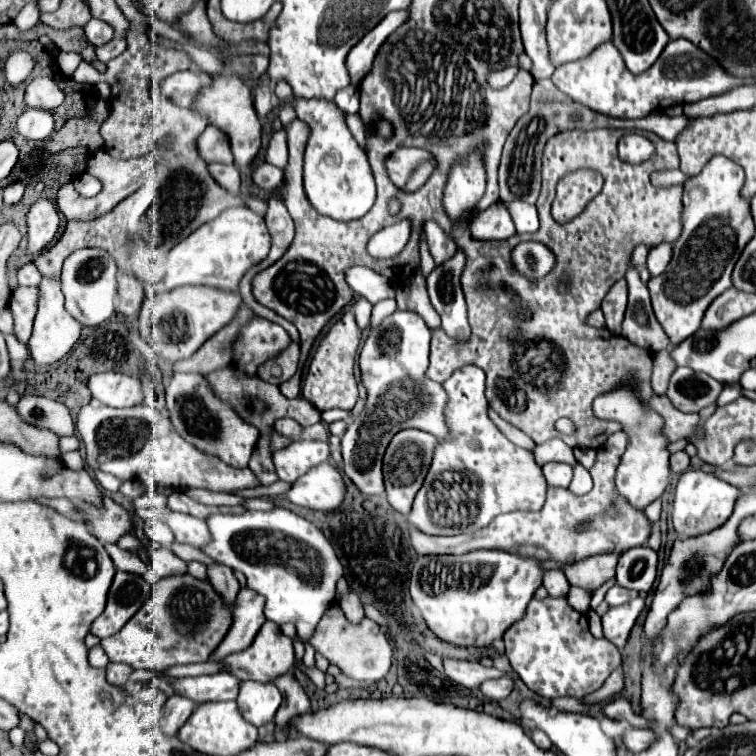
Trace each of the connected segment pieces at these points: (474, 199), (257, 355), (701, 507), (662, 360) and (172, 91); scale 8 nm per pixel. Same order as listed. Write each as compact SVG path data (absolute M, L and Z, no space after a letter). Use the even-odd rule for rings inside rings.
M472 153L454 165L448 185L444 189L444 207L450 219L458 219L470 207L476 207L484 195L486 173L480 161L480 153Z
M254 319L250 325L244 327L240 341L236 343L236 355L234 365L240 367L246 373L256 373L258 361L264 361L268 357L274 357L290 343L288 333L266 319Z
M694 469L684 471L678 479L678 485L674 491L674 503L672 503L672 525L674 525L676 533L694 537L694 535L702 535L706 531L720 527L732 515L738 495L740 495L740 491L734 485L718 479L712 473L694 471Z
M662 349L654 353L654 371L652 371L652 389L656 395L664 395L668 387L668 379L674 373L676 365L674 359L670 357L668 349Z
M180 71L170 75L162 85L160 91L162 95L166 95L174 105L178 107L192 107L200 89L204 89L204 85L210 85L210 77L206 73L200 71Z

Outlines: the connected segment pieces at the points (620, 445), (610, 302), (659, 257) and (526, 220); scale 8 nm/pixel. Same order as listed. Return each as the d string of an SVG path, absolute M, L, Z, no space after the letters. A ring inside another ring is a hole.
M624 431L614 433L608 437L606 445L598 451L596 465L590 469L594 479L594 489L588 495L574 495L568 489L560 487L548 487L546 503L536 513L504 513L498 515L488 527L476 531L476 533L464 533L464 535L452 535L452 537L434 537L418 531L416 527L410 527L410 541L418 555L462 555L474 549L508 549L512 553L522 553L528 557L538 559L554 559L562 563L580 561L584 557L596 555L596 553L624 553L624 549L644 545L650 535L650 523L644 517L642 511L632 509L624 499L618 497L614 489L614 473L620 463L620 457L628 445L628 437ZM610 503L616 503L620 515L618 517L604 517L604 511ZM590 519L590 529L580 533L580 525Z
M620 279L618 283L614 283L614 287L610 289L610 293L602 301L602 313L606 317L606 327L614 335L622 333L620 329L622 329L624 311L626 311L626 295L628 295L626 281Z
M664 243L664 245L658 245L658 247L652 247L650 249L650 255L648 255L648 271L650 271L652 277L664 273L666 265L670 263L668 253L672 253L672 245L670 243Z
M525 201L506 202L506 207L512 211L512 219L518 234L536 233L540 229L540 221L535 205L530 205Z

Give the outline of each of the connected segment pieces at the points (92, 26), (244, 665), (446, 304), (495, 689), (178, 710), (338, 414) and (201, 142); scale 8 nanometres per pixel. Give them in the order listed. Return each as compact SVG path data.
M92 17L86 25L84 25L86 37L92 45L104 45L114 37L114 29L110 29L110 25L106 25L104 21L98 21L96 17Z
M266 621L262 625L262 629L258 631L258 637L254 639L254 643L248 649L244 649L242 653L234 653L232 657L226 657L224 663L228 665L226 671L230 671L232 675L236 675L242 681L252 679L252 681L260 681L260 683L272 683L278 677L286 675L292 669L292 665L294 665L292 639L286 637L286 635L282 635L280 627L276 623Z
M462 249L454 253L454 257L438 267L428 275L428 295L442 317L442 329L456 339L470 337L466 301L460 287L460 275L466 265L466 255Z
M504 675L504 677L500 677L500 679L484 681L482 687L480 687L480 691L484 693L484 697L488 697L488 699L492 699L492 701L506 699L506 697L512 693L512 689L514 689L514 681L512 681L508 675Z
M172 695L166 699L164 705L164 717L162 717L162 729L168 735L176 735L178 729L186 723L186 719L194 713L196 703L182 695Z
M330 409L330 411L322 411L322 421L324 421L324 423L332 423L332 421L338 421L338 419L348 421L348 419L350 419L350 411L344 411L344 409Z
M212 125L206 127L206 131L198 139L198 151L204 161L212 163L232 163L232 151L230 151L230 139L220 131L214 129Z

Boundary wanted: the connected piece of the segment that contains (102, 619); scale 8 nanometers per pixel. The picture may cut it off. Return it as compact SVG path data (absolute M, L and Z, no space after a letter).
M116 571L114 581L108 591L108 605L104 613L92 623L90 633L98 635L100 639L118 633L130 617L146 603L150 597L150 583L136 573Z

